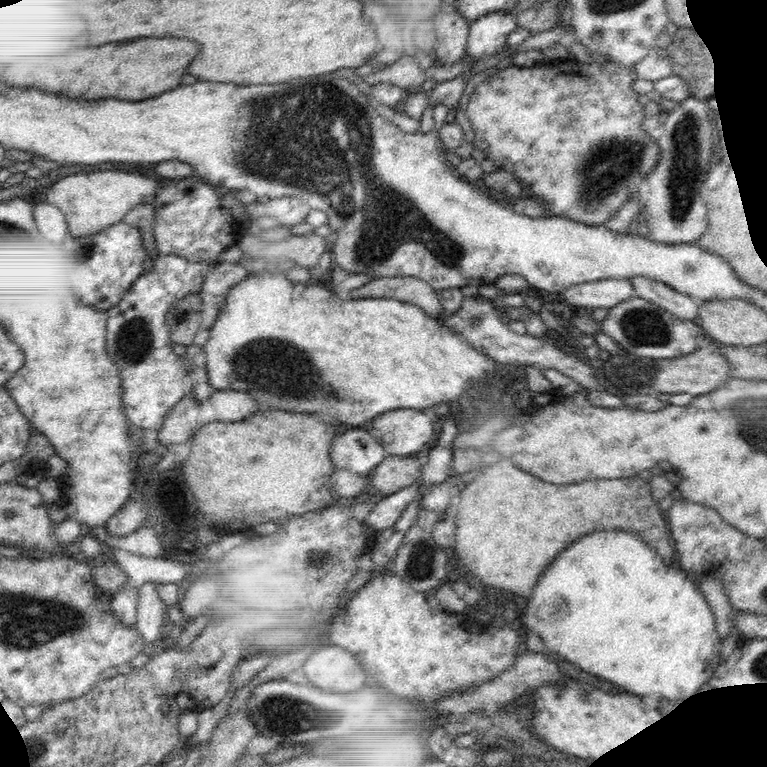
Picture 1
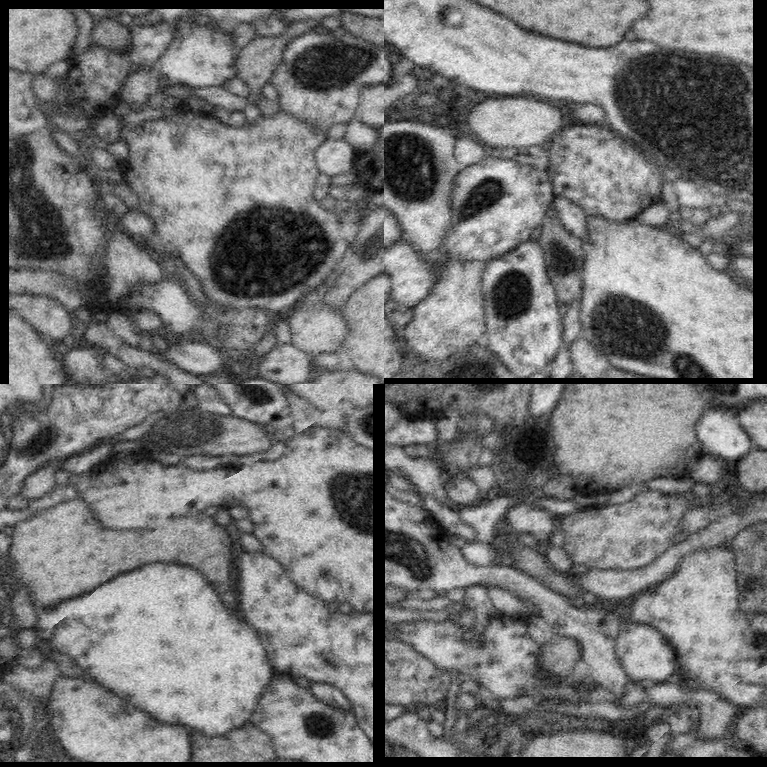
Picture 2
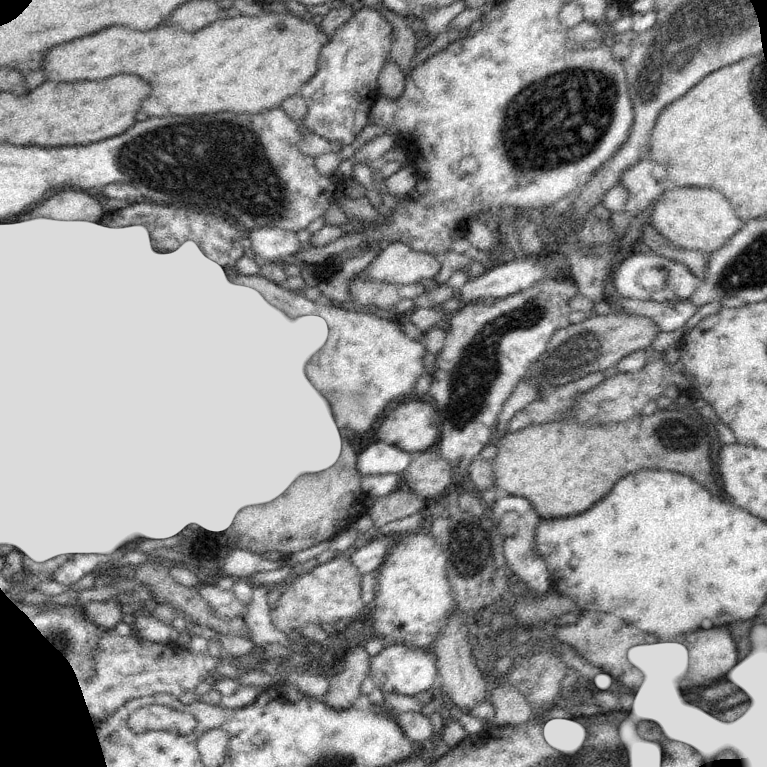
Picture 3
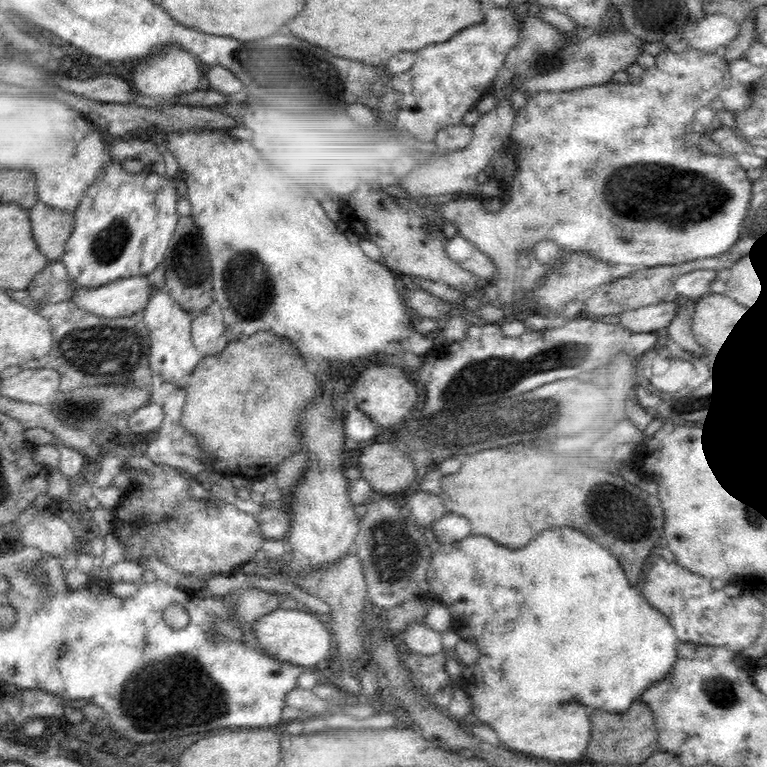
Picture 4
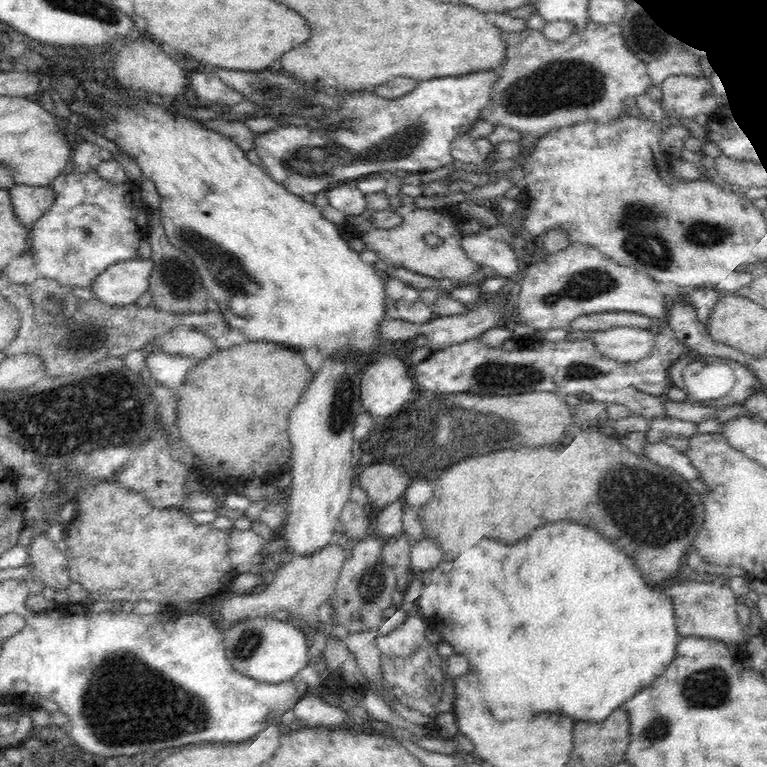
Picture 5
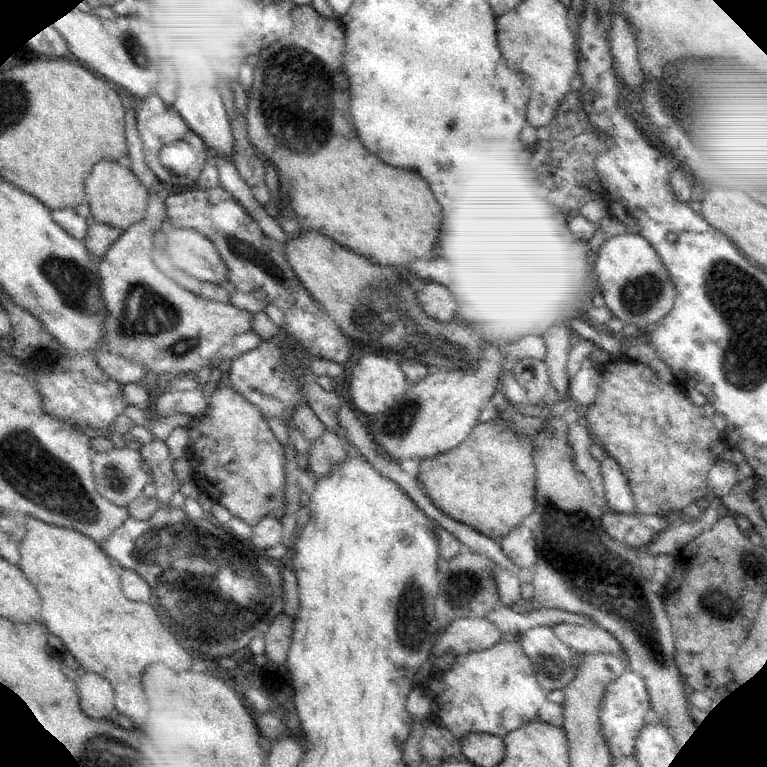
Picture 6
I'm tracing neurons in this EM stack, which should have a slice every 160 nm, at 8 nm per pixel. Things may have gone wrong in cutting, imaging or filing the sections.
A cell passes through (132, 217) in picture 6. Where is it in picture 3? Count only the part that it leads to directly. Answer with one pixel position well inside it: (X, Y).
(701, 220)

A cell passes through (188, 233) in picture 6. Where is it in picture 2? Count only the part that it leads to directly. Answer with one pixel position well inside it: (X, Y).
(317, 330)

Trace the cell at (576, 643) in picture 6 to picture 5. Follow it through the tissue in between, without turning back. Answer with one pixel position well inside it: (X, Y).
(16, 374)

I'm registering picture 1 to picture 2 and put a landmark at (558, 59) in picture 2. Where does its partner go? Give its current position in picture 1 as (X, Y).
(126, 113)

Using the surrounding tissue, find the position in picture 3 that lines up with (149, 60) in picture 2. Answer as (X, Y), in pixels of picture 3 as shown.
(381, 35)

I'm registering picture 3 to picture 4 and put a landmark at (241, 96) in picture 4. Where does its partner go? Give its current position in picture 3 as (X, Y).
(140, 191)

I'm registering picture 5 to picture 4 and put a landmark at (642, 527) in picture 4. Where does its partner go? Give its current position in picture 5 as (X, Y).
(660, 529)

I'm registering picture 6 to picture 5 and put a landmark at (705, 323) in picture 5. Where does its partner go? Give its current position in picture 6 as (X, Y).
(140, 207)

